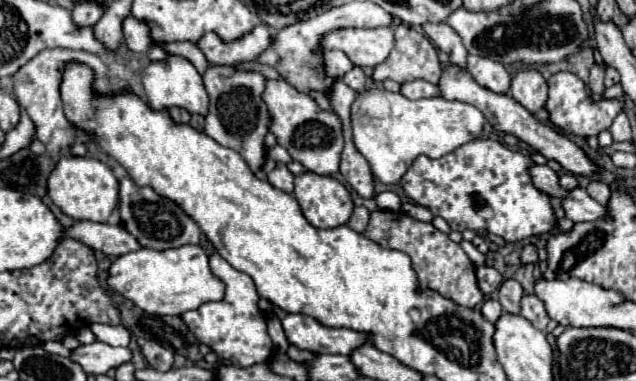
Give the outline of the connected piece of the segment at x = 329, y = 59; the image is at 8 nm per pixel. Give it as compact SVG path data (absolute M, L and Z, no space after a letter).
M339 50L323 52L323 74L333 78L333 82L341 80L351 68L353 68L353 62L343 52L339 52Z

